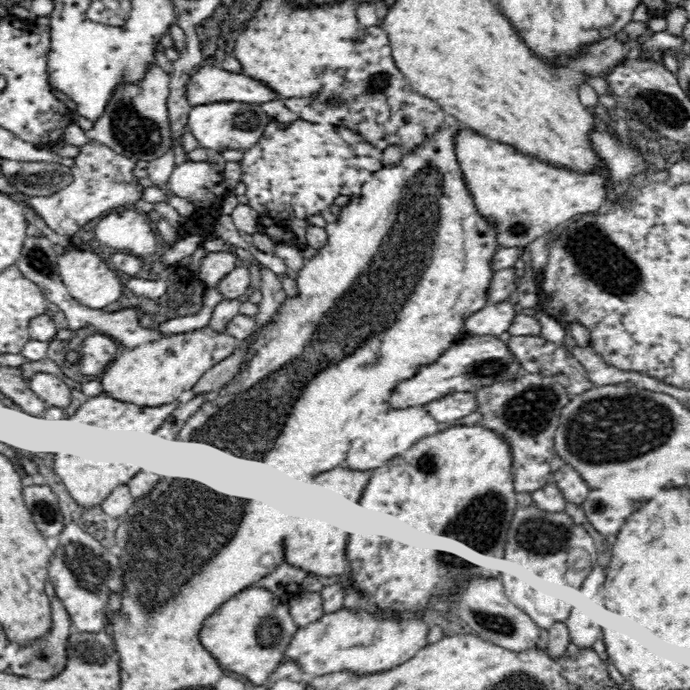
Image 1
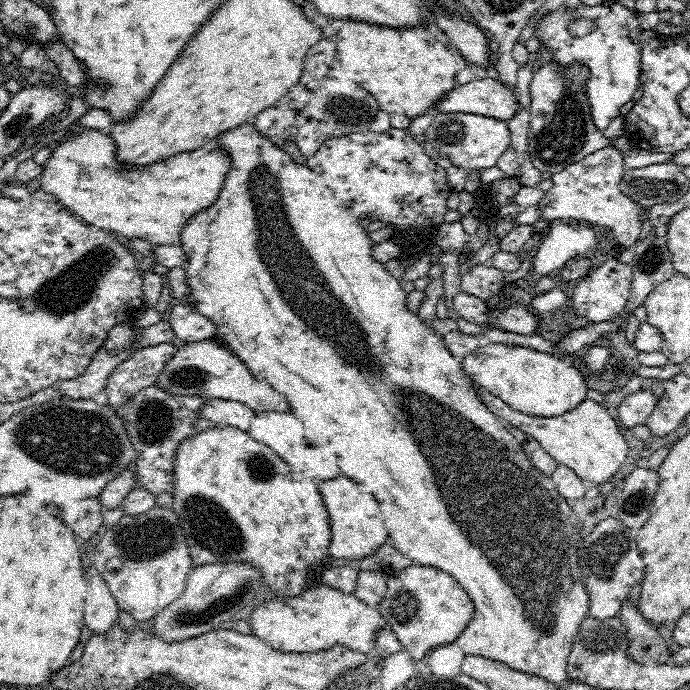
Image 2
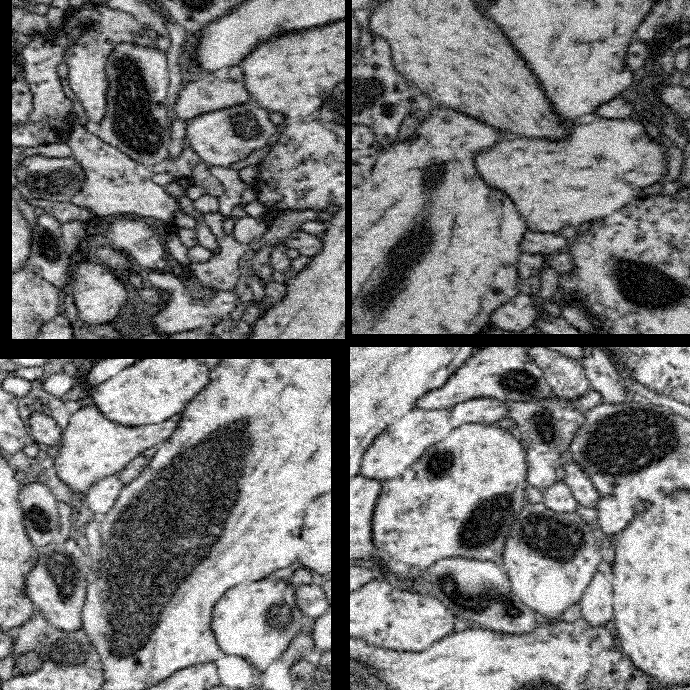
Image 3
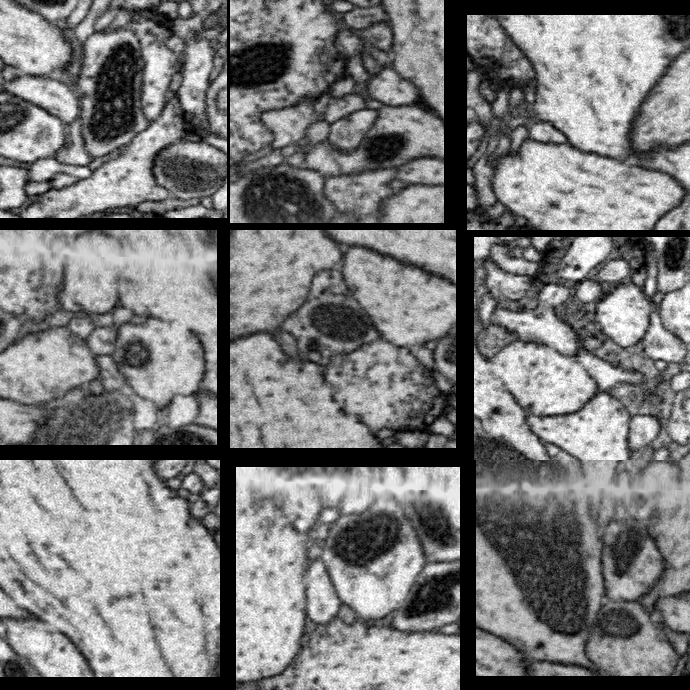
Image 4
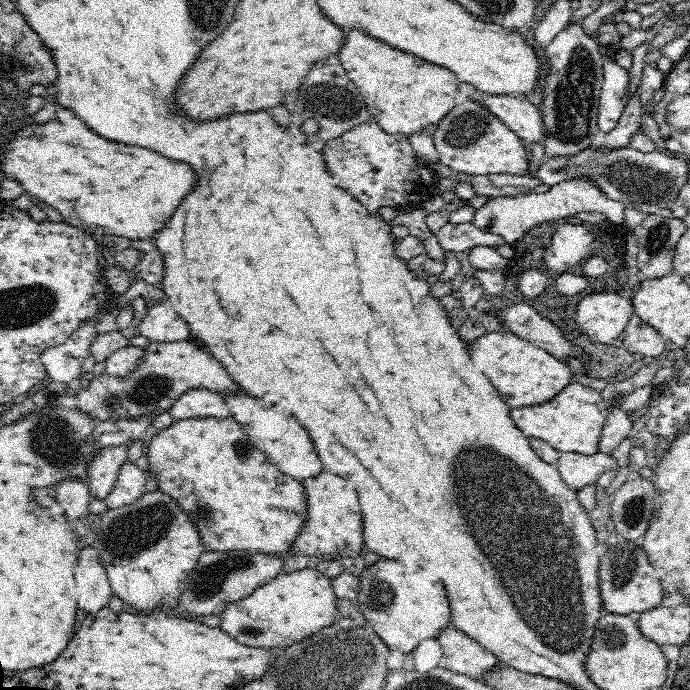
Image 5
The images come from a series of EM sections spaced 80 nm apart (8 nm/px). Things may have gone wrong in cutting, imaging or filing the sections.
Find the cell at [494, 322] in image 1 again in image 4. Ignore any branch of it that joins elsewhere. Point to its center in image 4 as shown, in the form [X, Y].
[388, 87]

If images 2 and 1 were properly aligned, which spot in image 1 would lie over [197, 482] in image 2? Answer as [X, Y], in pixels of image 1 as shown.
[495, 473]

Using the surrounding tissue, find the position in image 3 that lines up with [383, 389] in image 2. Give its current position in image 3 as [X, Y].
[292, 403]

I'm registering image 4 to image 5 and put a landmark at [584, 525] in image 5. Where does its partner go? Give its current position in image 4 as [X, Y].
[592, 507]

